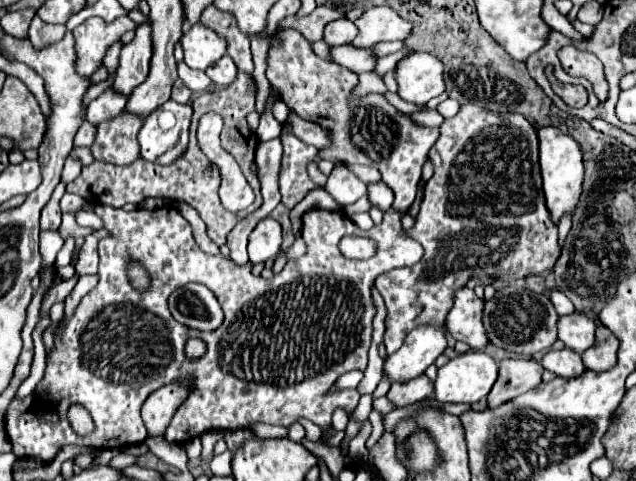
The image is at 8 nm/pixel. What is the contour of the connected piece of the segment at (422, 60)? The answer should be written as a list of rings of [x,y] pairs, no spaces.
[[[410,52],[396,66],[398,94],[412,104],[426,104],[430,98],[444,92],[442,62],[426,52]]]

